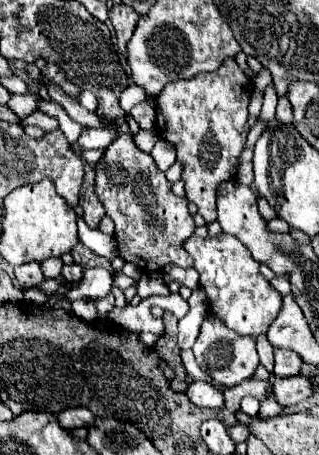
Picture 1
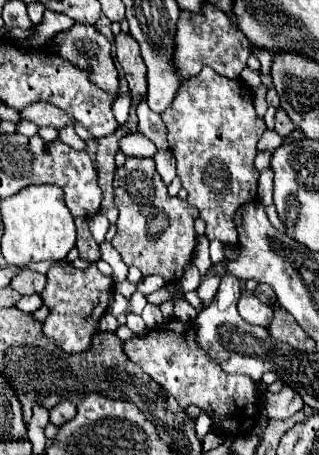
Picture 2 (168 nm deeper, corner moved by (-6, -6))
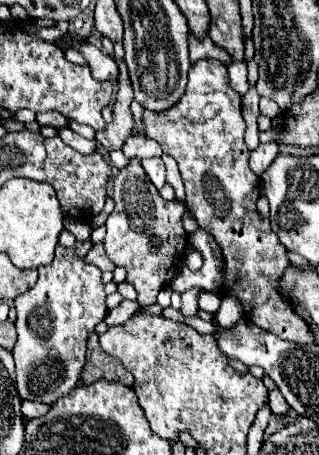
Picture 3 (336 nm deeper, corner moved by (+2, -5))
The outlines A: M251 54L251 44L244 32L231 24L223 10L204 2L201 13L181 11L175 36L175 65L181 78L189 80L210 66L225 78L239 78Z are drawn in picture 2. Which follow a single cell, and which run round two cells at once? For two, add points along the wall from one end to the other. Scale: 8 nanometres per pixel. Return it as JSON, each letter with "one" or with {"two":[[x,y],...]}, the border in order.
{"A":"one"}

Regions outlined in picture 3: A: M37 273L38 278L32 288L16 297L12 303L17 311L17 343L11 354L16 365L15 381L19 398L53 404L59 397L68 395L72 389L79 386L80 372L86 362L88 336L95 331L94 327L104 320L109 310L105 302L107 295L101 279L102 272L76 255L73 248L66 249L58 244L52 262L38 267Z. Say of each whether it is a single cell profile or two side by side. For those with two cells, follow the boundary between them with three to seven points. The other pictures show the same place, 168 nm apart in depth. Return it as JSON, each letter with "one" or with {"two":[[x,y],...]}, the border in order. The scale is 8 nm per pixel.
{"A":"one"}

